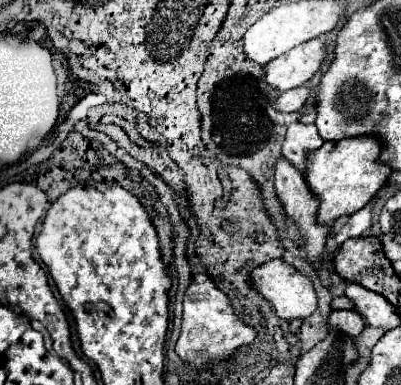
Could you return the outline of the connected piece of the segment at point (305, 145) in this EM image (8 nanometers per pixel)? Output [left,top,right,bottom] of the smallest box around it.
[282,123,322,171]

